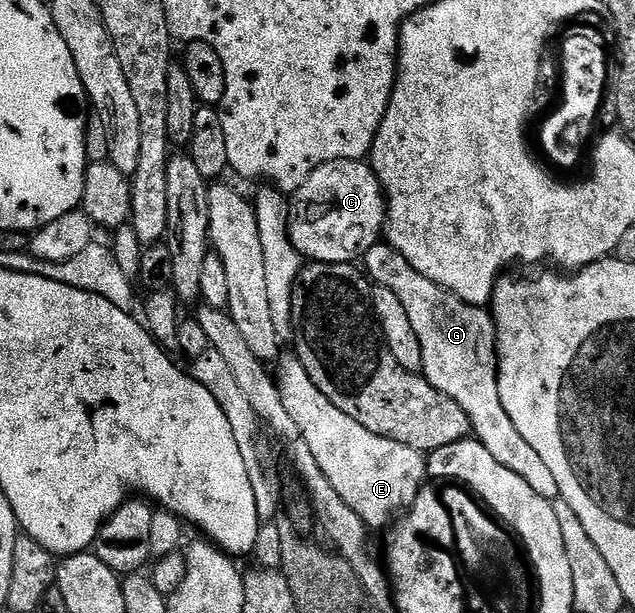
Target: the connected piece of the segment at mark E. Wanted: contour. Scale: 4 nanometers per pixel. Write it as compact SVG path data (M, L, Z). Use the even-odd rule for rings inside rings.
M296 355L288 356L276 362L277 373L275 369L275 384L283 407L287 407L287 415L295 419L301 438L311 447L311 455L324 464L327 480L339 491L339 499L373 531L383 528L396 513L412 510L417 496L423 492L421 484L427 481L426 454L415 447L383 439L355 423L351 415L343 415L343 411L311 383L311 375L307 375L301 360Z

